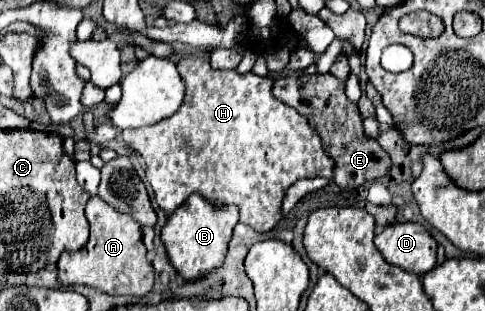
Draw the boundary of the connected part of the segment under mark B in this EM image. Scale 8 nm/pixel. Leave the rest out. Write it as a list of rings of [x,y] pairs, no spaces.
[[[193,195],[191,199],[187,199],[187,203],[183,203],[183,207],[175,209],[161,231],[161,241],[165,243],[169,261],[173,263],[177,273],[185,281],[195,281],[205,277],[207,271],[211,273],[219,269],[227,255],[227,245],[231,241],[237,221],[239,221],[239,213],[235,205],[207,203],[199,195]]]

